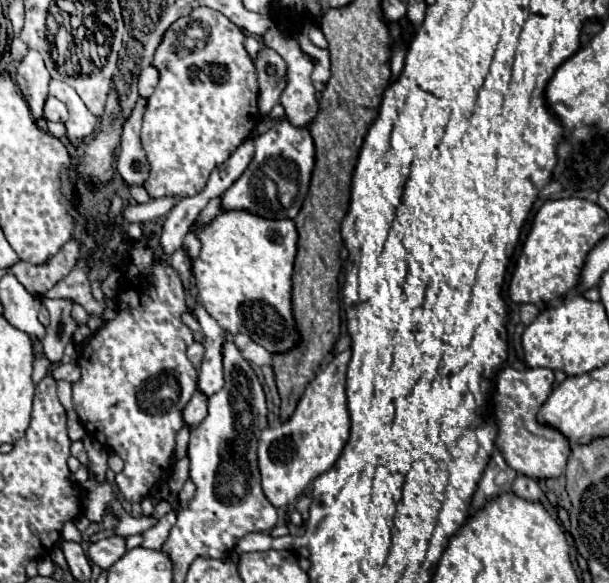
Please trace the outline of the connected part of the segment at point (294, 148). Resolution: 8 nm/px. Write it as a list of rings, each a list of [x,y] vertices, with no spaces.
[[[288,121],[276,123],[272,129],[268,129],[264,135],[254,139],[256,153],[248,165],[248,169],[242,173],[242,177],[222,195],[222,207],[224,211],[232,209],[248,209],[260,217],[266,219],[294,219],[302,207],[302,201],[306,197],[308,185],[310,185],[310,175],[314,167],[314,141],[312,135],[306,127],[296,127]]]

